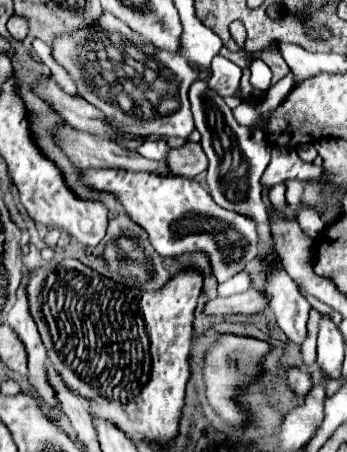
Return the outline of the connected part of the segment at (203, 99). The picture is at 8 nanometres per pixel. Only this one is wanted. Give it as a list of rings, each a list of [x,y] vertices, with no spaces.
[[[196,81],[190,87],[190,103],[192,103],[192,113],[194,113],[194,123],[196,129],[202,135],[202,149],[210,161],[208,165],[208,175],[206,183],[210,187],[212,199],[230,211],[242,213],[252,217],[258,223],[258,253],[268,255],[268,259],[276,259],[272,253],[272,243],[270,243],[270,225],[268,225],[268,215],[266,215],[266,205],[262,201],[262,187],[260,187],[260,175],[264,173],[268,161],[270,161],[270,145],[266,137],[260,131],[252,131],[240,123],[236,123],[232,111],[226,107],[222,97],[212,91],[206,81]]]

